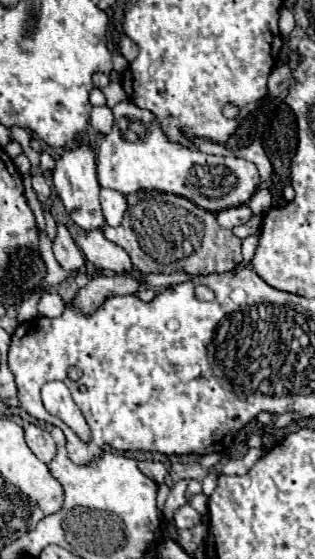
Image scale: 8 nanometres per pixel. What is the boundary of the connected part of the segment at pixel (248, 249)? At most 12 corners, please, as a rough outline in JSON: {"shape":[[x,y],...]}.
{"shape":[[250,235],[242,241],[242,263],[252,267],[258,237]]}

